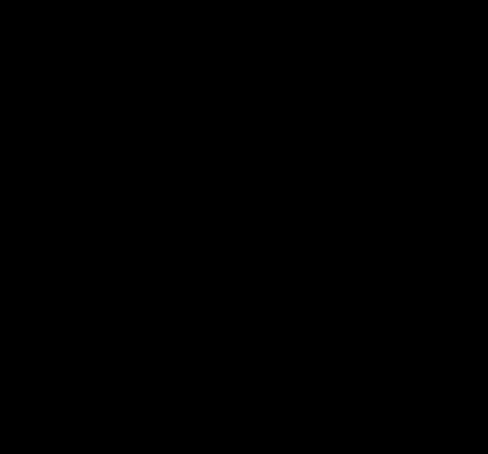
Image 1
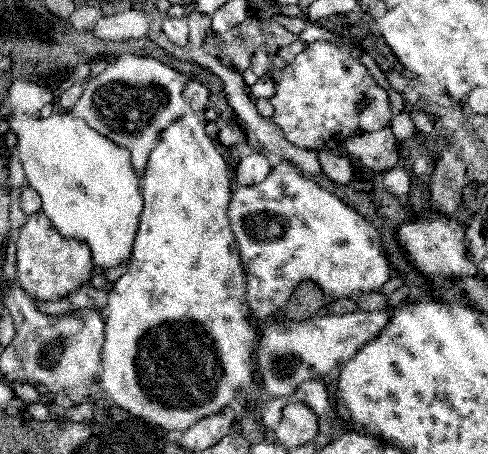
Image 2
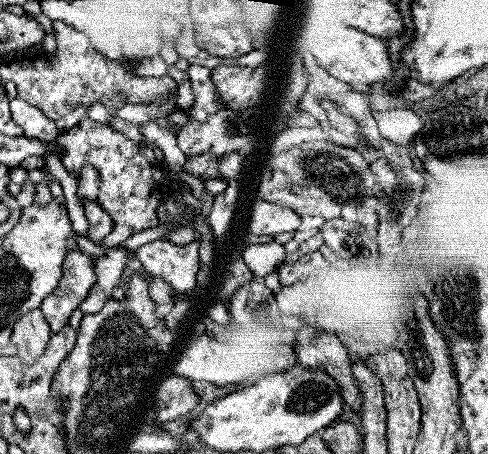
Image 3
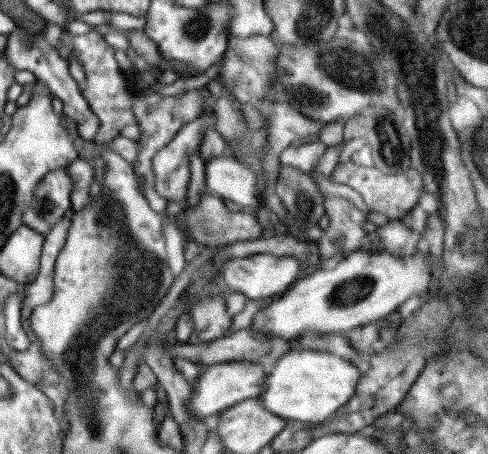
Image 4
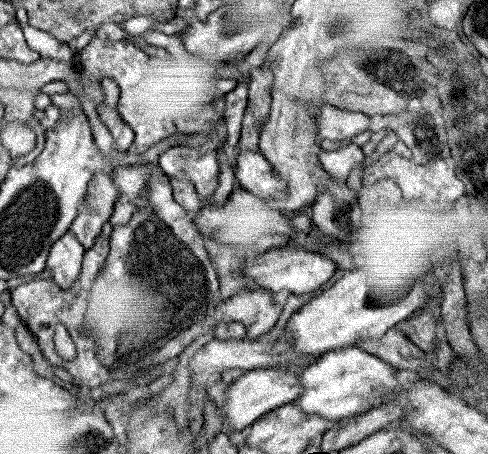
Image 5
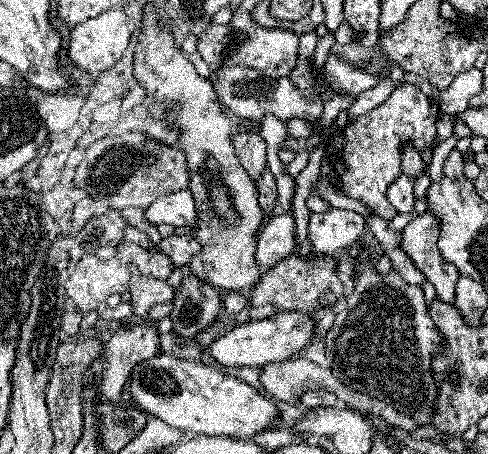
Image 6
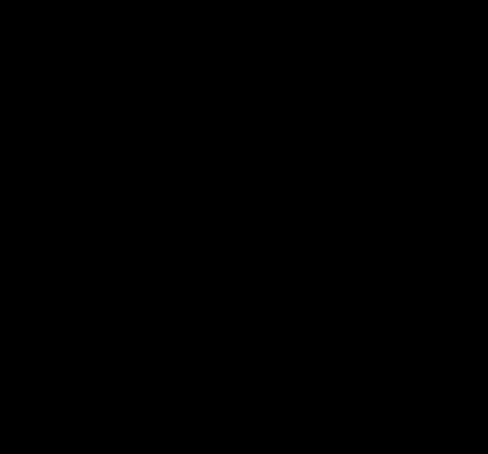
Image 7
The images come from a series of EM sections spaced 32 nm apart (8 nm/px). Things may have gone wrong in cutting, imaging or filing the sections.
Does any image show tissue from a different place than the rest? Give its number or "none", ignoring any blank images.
2

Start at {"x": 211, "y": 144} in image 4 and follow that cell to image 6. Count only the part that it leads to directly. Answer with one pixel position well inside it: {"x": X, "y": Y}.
{"x": 265, "y": 185}

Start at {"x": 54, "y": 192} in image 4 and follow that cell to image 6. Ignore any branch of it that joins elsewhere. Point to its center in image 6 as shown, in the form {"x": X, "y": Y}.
{"x": 418, "y": 240}

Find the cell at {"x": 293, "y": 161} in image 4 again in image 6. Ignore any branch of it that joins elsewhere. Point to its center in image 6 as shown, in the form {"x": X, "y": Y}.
{"x": 179, "y": 250}

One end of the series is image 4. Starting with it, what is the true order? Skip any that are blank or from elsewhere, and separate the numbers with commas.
4, 5, 3, 6

